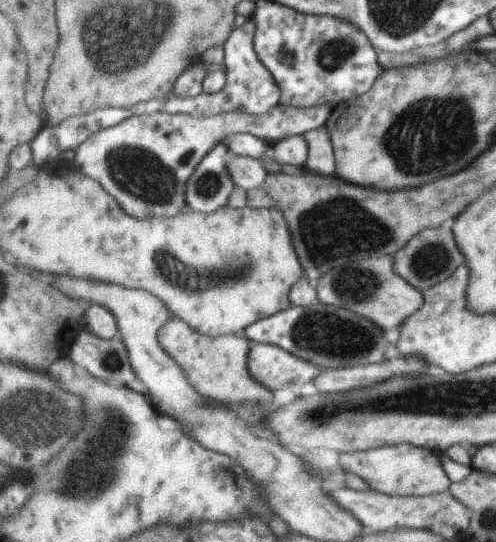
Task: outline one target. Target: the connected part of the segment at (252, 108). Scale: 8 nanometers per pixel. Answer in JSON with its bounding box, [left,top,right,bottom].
[133,17,282,118]

